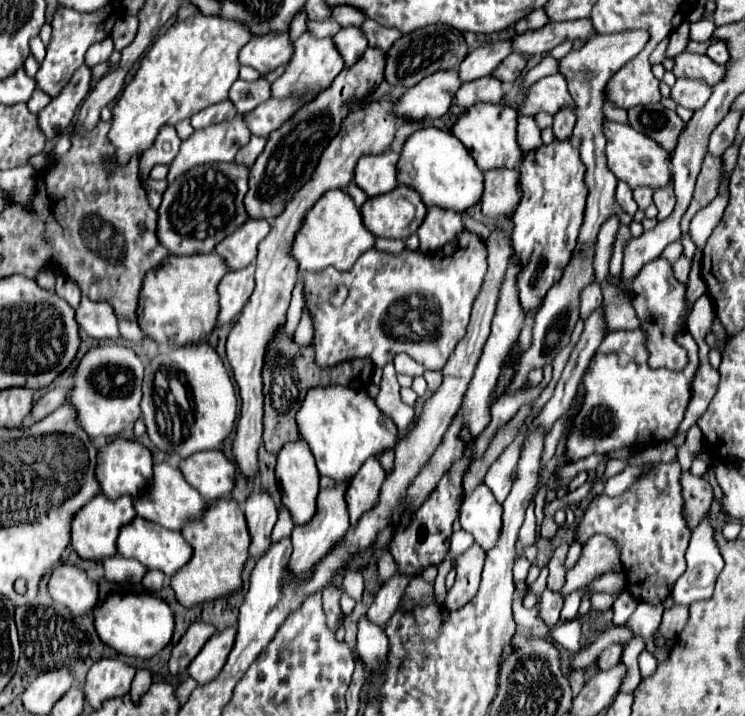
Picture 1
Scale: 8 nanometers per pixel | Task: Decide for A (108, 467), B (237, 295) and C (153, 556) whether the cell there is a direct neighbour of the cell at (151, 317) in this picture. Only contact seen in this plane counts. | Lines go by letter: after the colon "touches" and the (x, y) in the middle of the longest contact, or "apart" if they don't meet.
A: apart
B: touches (218, 298)
C: apart

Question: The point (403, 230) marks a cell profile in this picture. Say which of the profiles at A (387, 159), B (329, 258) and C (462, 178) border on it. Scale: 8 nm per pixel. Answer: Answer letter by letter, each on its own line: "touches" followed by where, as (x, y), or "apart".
A: touches (384, 193)
B: touches (365, 224)
C: touches (416, 192)

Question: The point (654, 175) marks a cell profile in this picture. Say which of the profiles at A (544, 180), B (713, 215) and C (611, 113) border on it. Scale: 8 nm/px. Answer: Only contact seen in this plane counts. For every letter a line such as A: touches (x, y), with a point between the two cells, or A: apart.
A: apart
B: apart
C: touches (616, 121)

